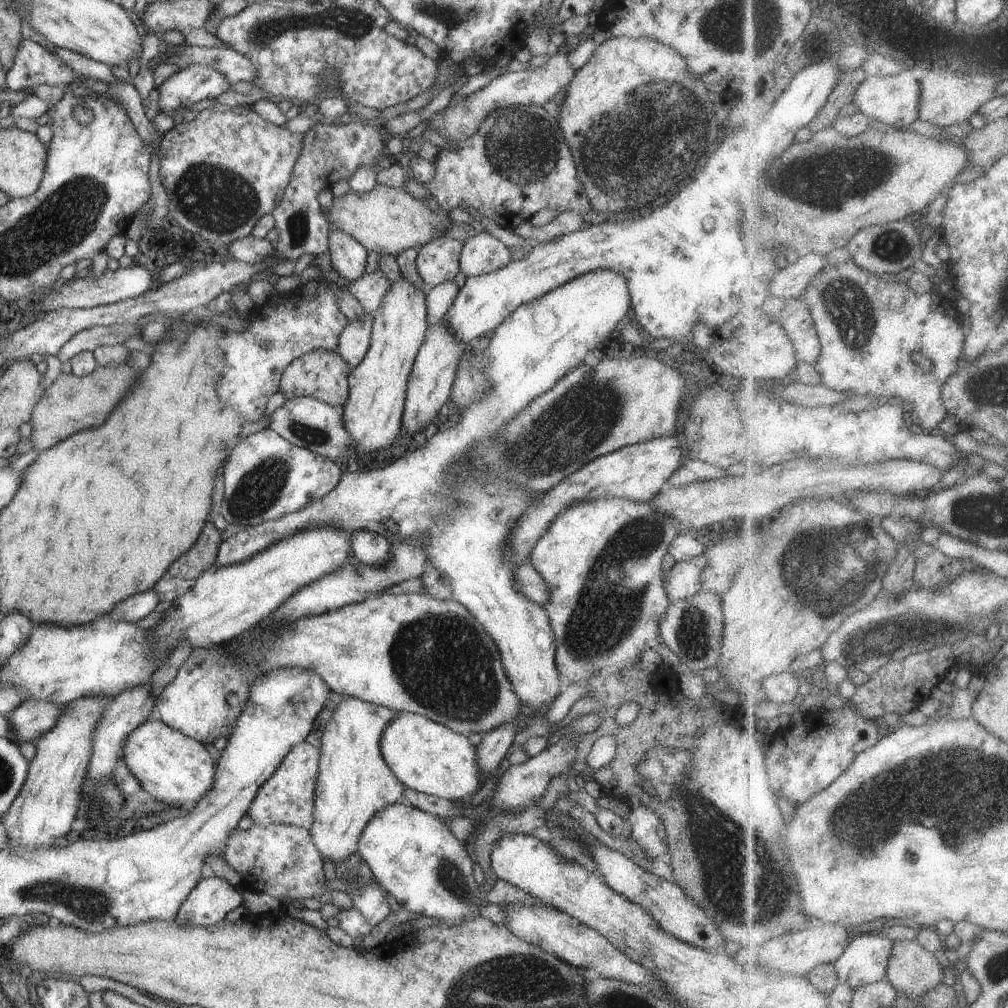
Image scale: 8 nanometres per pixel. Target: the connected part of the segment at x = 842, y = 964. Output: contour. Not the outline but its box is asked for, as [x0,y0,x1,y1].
[836,932,896,989]

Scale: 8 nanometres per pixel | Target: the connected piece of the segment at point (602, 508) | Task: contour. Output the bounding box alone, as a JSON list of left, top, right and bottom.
[528,498,682,684]

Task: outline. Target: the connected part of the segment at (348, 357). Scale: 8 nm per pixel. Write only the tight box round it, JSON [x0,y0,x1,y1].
[336,314,373,369]

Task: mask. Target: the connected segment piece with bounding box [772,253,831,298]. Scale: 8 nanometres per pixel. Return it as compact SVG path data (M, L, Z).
M812 253L800 256L795 263L784 265L784 270L781 269L772 282L772 295L786 298L803 296L812 280L831 265L827 255Z

